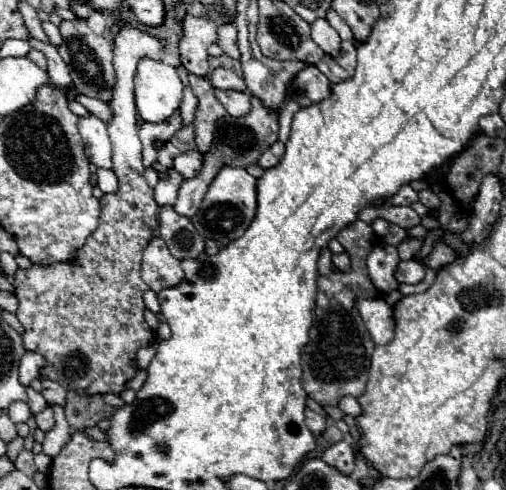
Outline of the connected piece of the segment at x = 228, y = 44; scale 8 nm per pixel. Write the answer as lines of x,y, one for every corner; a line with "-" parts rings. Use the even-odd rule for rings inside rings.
222,24
218,30
218,46
224,50
224,54
232,58
240,58
238,46
236,46
236,28
234,24

